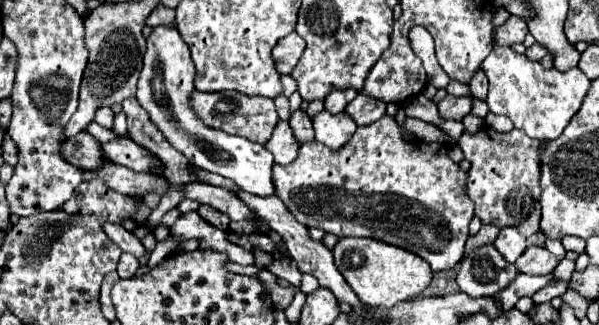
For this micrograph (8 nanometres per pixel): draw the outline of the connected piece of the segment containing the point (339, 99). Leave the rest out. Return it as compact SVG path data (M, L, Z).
M345 88L345 90L333 90L327 98L325 98L325 110L329 110L331 114L339 114L345 110L345 106L357 96L357 92L353 88Z

